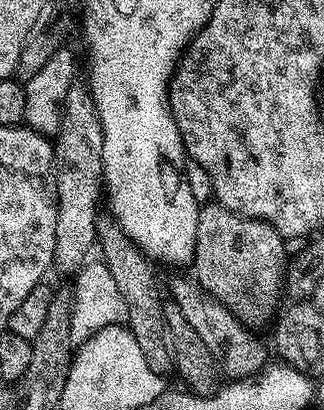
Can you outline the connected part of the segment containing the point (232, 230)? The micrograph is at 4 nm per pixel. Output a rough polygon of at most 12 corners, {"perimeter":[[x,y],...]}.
{"perimeter":[[209,202],[196,283],[245,325],[269,323],[285,237]]}

